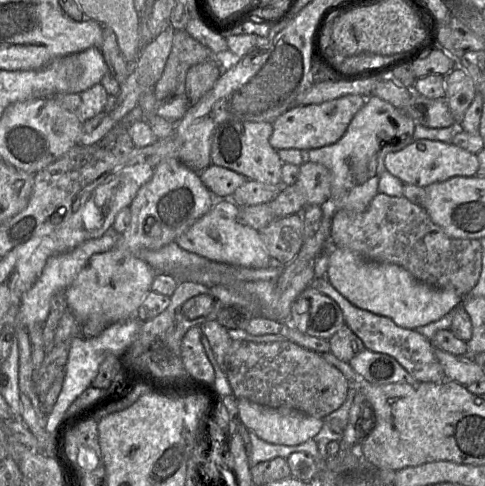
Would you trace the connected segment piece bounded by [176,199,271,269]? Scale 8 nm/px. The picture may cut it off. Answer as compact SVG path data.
M216 199L213 207L181 234L176 242L182 249L210 261L244 268L267 268L271 258L259 231L243 222L240 218L240 208L230 199Z

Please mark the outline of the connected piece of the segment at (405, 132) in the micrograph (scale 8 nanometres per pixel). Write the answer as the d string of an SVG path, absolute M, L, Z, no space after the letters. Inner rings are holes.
M370 95L365 105L357 112L345 134L334 144L308 151L308 162L324 165L331 173L331 191L328 207L331 211L347 209L357 213L364 212L372 199L378 194L379 179L384 171L384 158L388 153L397 152L414 142L413 133L416 122L401 110L385 100Z

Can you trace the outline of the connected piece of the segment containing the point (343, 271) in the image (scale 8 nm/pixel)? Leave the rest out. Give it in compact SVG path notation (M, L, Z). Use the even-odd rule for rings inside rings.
M334 246L330 249L325 277L356 307L388 317L396 325L406 329L413 330L435 322L460 307L463 301L453 291L437 289L419 282L398 265L368 261L342 247Z

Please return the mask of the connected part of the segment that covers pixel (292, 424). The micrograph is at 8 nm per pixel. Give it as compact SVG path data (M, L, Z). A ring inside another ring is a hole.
M247 398L237 399L238 417L241 423L252 430L260 439L270 444L296 446L312 439L321 430L323 419L305 414L289 407L268 407L250 401Z

